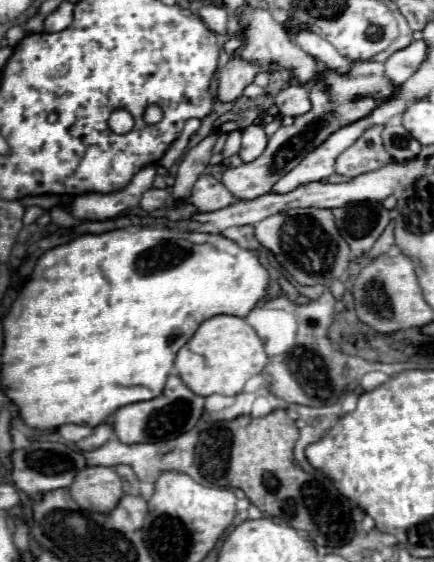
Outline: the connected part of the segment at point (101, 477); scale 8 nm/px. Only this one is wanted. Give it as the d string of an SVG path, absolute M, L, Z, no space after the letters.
M94 466L84 468L76 474L76 482L70 486L72 498L84 510L96 510L108 514L116 508L118 500L122 498L122 482L114 468Z

